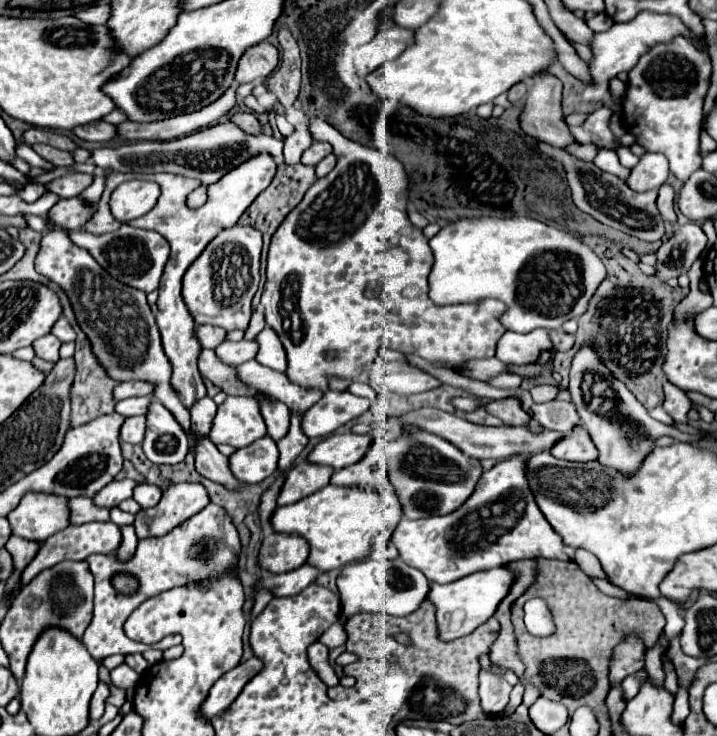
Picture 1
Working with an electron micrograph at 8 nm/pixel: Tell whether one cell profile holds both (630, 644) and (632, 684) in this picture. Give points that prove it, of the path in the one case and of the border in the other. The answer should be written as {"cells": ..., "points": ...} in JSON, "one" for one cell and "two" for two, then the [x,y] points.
{"cells":"two","points":[[622,683],[625,677],[628,677],[629,675],[635,673],[635,671],[644,668]]}

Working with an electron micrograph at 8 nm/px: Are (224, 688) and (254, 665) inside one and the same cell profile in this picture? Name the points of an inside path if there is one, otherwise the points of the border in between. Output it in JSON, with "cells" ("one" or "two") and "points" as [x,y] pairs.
{"cells":"one","points":[[229,677]]}

